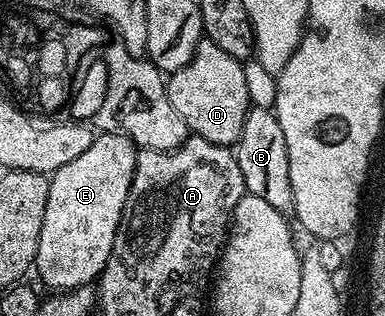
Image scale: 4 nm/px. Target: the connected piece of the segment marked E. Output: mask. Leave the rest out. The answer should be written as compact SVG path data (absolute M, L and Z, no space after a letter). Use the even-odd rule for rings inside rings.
M121 132L103 134L96 142L91 142L75 162L59 166L49 176L47 210L43 210L43 230L39 230L39 250L35 261L35 272L54 293L72 292L75 288L92 285L107 266L111 246L115 242L117 227L131 190L131 178L135 174L138 147Z

